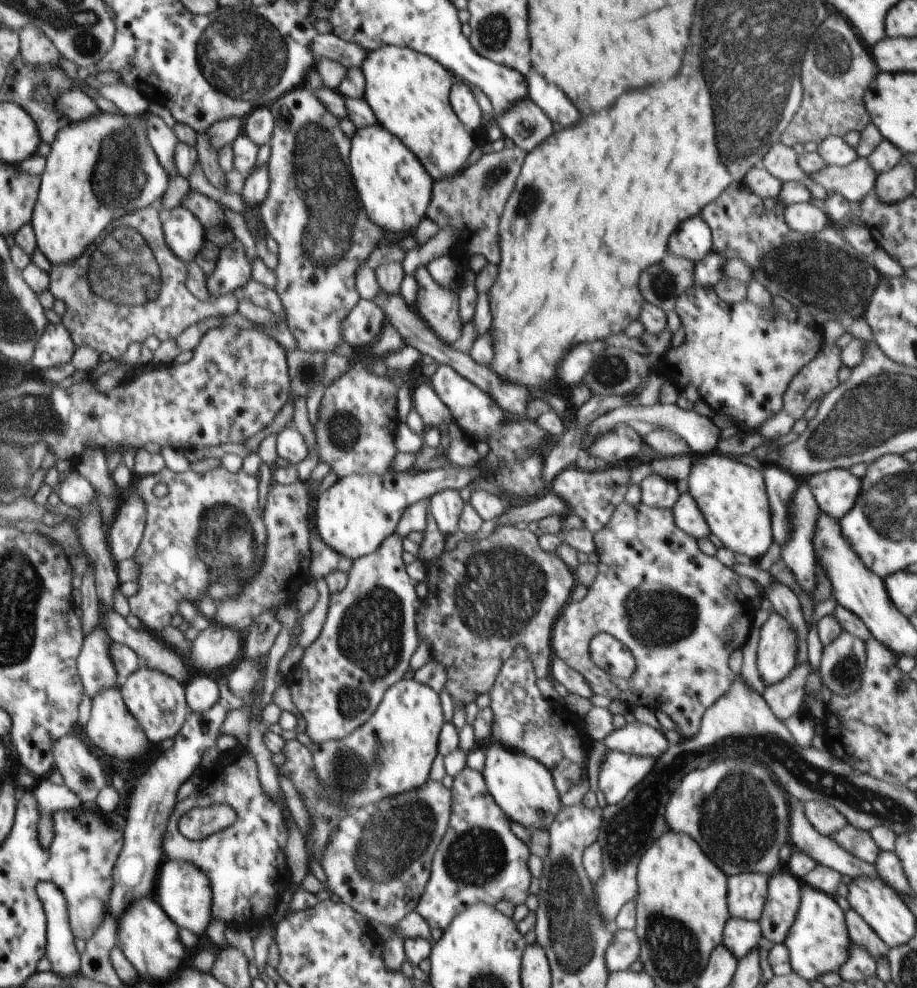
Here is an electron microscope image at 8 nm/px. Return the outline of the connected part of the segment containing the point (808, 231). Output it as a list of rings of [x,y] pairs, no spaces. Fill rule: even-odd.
[[[810,201],[788,205],[784,209],[786,224],[805,235],[813,235],[829,224],[829,216]]]

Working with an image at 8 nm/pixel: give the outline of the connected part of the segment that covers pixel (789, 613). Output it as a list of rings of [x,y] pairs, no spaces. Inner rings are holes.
[[[775,580],[775,584],[771,585],[761,595],[766,597],[774,606],[775,612],[786,619],[786,622],[793,628],[798,638],[797,646],[797,664],[804,665],[808,663],[808,638],[809,626],[805,619],[802,607],[795,592],[790,587]]]

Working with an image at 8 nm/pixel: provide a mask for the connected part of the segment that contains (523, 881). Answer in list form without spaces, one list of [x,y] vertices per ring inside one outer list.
[[[466,768],[453,778],[449,825],[436,849],[430,880],[415,908],[434,928],[444,930],[464,908],[478,903],[490,906],[504,898],[516,906],[530,896],[530,849],[510,829],[510,818],[500,808],[481,772]]]

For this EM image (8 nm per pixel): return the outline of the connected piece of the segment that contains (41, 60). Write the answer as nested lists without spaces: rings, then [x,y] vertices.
[[[32,23],[19,30],[19,52],[26,64],[58,65],[61,54],[47,34]]]

